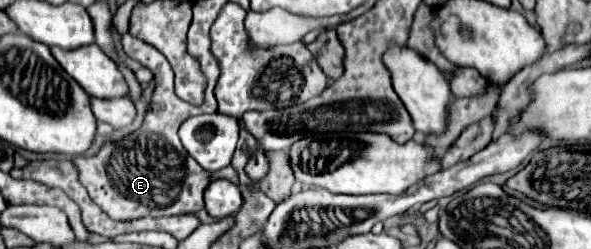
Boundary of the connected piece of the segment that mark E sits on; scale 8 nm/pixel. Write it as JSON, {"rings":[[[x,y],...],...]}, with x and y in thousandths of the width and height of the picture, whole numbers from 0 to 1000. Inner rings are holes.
{"rings":[[[218,129],[208,145],[208,201],[218,233],[239,249],[245,273],[262,289],[262,378],[255,410],[255,442],[245,466],[242,506],[201,562],[178,578],[161,627],[130,627],[124,659],[134,683],[134,723],[147,755],[151,787],[174,851],[181,851],[191,884],[225,884],[239,867],[296,867],[296,859],[327,859],[343,835],[343,771],[354,739],[354,691],[337,675],[337,659],[313,610],[299,522],[303,506],[333,458],[367,450],[367,402],[360,386],[360,353],[371,305],[367,249],[357,225],[357,273],[347,265],[343,289],[350,305],[347,402],[340,426],[313,418],[303,386],[296,386],[293,353],[293,281],[283,265],[279,225],[266,209],[259,185],[232,161]]]}

